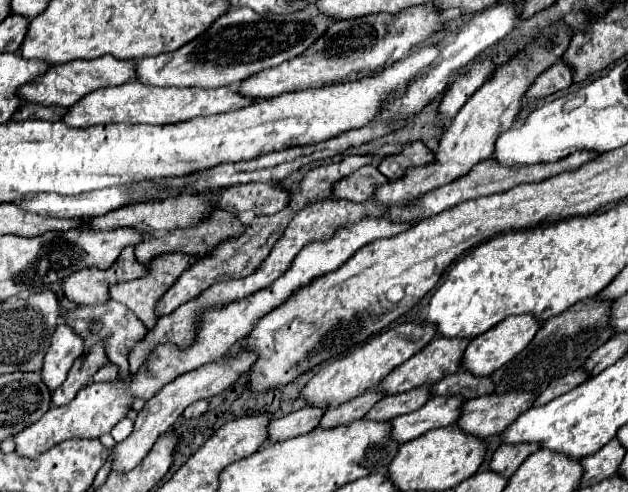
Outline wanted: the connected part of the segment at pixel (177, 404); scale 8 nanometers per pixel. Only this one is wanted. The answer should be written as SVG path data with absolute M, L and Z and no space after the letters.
M239 352L237 356L229 358L225 364L215 364L215 362L203 364L203 366L191 370L191 372L185 372L185 374L177 376L173 382L165 384L151 400L145 402L143 410L137 414L135 428L133 428L131 436L125 442L117 442L111 448L111 452L113 452L113 466L111 466L111 470L117 472L117 474L127 474L129 470L133 470L147 456L147 452L153 448L157 438L173 428L173 424L179 420L179 416L183 414L183 410L189 404L193 404L193 402L197 402L201 398L211 398L211 396L219 394L221 390L229 388L241 374L245 374L251 368L255 358L257 358L255 354L249 354L249 352L241 354Z

